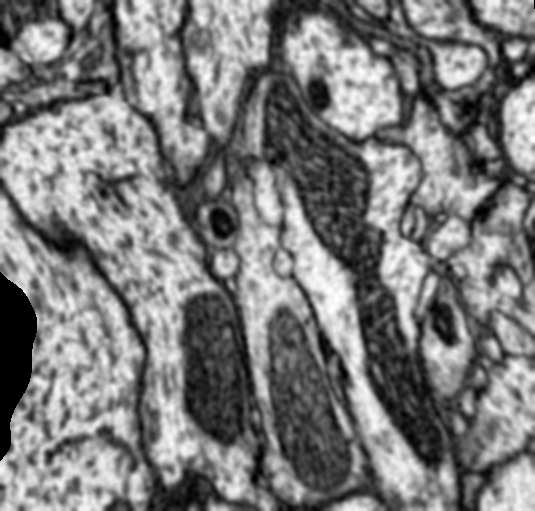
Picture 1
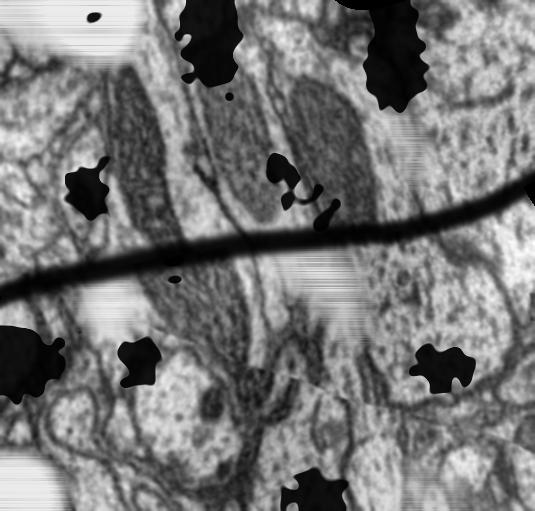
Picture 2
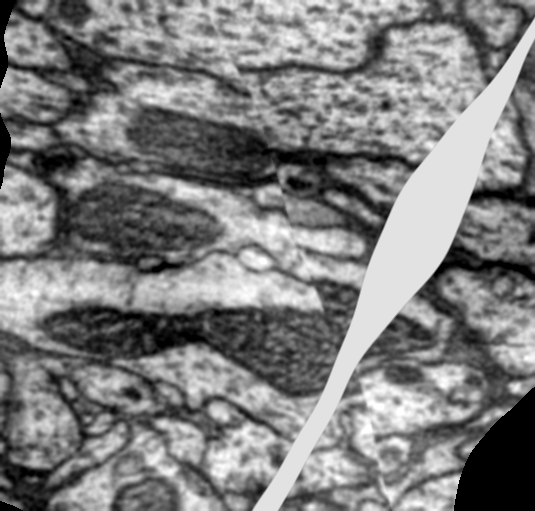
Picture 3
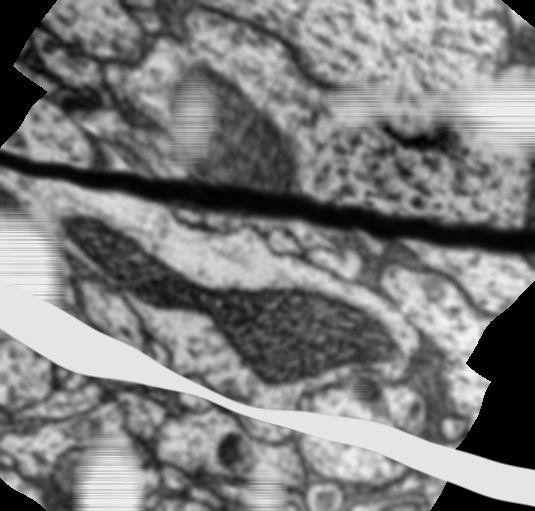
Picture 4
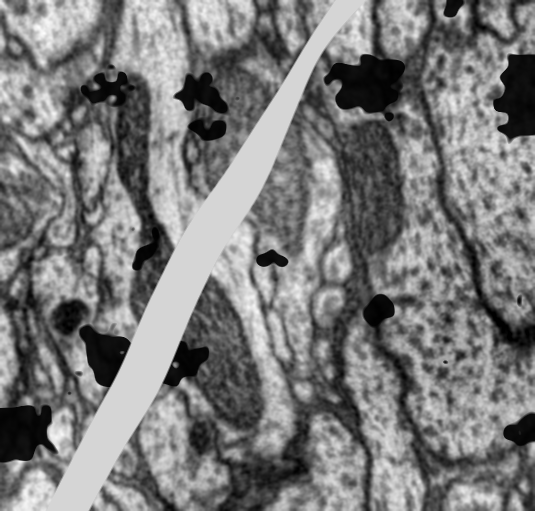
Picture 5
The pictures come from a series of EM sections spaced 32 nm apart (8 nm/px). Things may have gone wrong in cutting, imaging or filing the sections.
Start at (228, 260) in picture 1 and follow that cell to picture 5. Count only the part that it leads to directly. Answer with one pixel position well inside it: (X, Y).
(337, 263)

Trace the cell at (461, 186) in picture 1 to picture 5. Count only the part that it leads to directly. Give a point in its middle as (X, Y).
(69, 299)

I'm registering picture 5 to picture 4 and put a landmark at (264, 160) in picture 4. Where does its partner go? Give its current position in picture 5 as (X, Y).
(386, 202)

